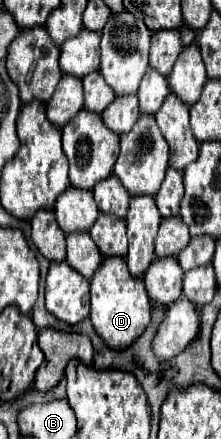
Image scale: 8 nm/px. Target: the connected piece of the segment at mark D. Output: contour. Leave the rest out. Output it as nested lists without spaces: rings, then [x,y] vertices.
[[[104,258],[90,280],[90,320],[110,348],[128,348],[150,322],[152,300],[144,280],[130,274],[124,258]]]

